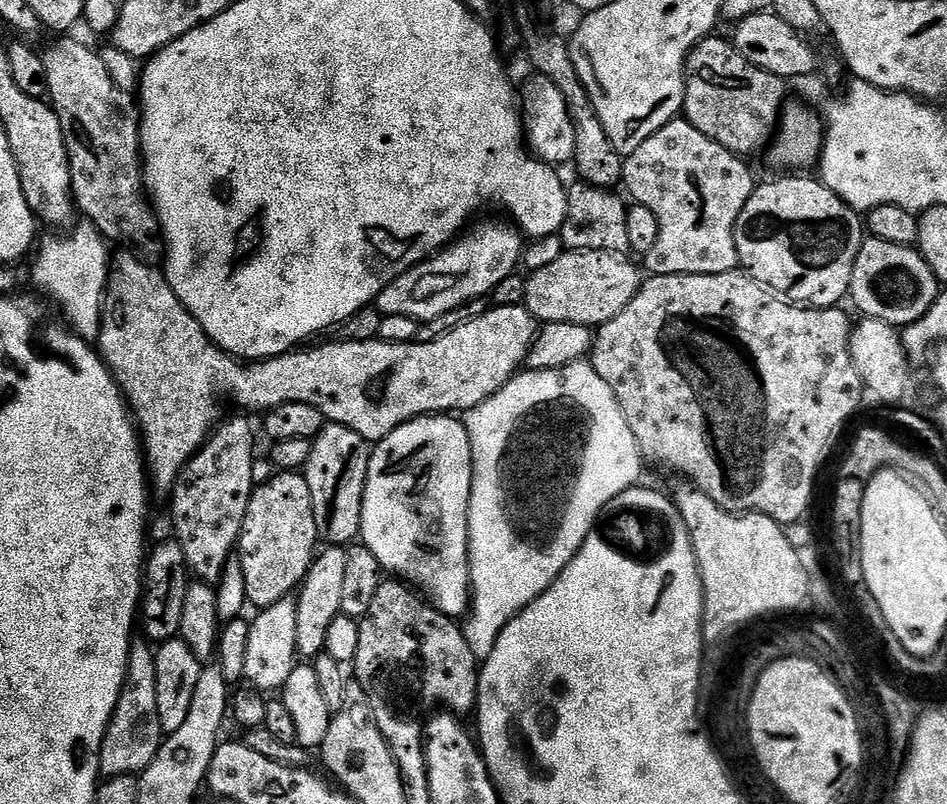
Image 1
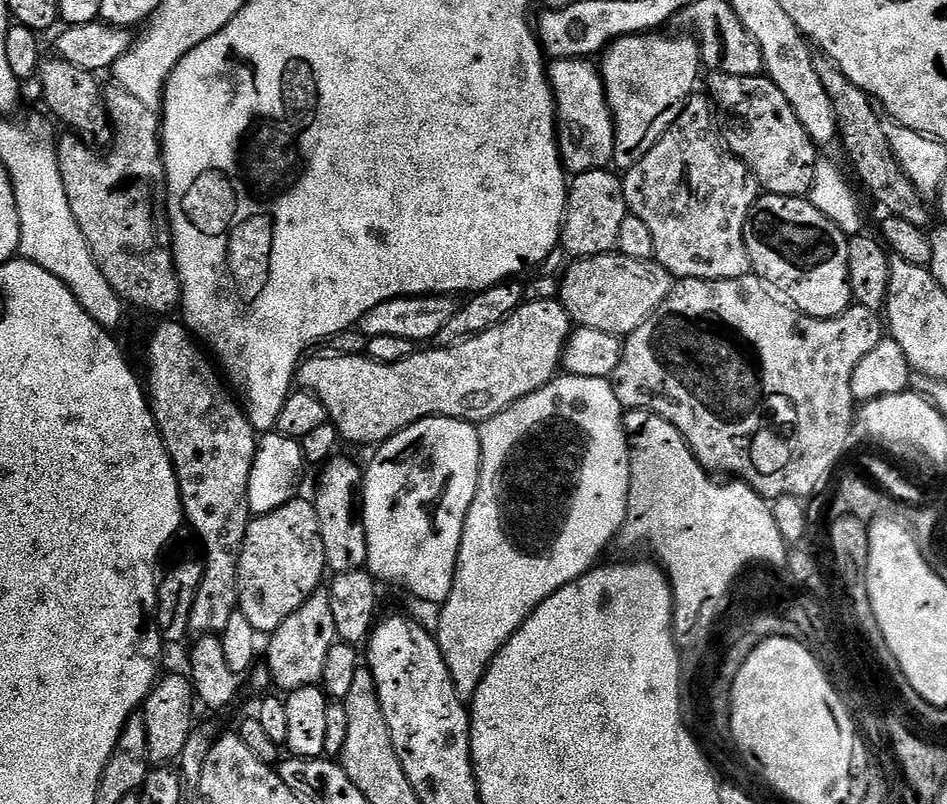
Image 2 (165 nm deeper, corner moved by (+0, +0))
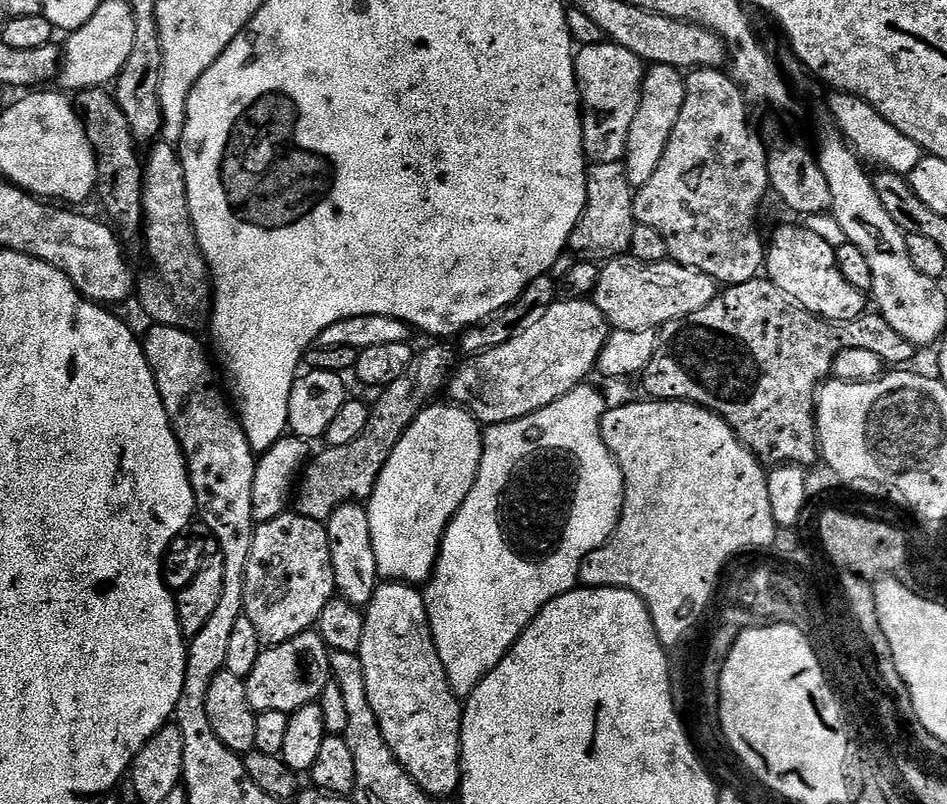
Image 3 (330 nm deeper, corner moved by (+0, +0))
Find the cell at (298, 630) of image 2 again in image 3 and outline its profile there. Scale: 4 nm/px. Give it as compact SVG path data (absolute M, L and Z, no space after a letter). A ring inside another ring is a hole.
M315 630L298 634L281 644L265 647L258 662L254 662L254 670L250 670L246 678L250 706L256 712L278 710L291 714L302 706L317 703L322 690L326 690L332 680L329 651L328 643Z

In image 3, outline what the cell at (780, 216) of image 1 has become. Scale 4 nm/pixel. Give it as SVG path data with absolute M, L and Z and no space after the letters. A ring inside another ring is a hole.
M784 224L766 244L766 276L782 294L790 294L806 311L824 320L853 320L866 311L865 293L859 292L838 270L836 249L813 231L796 224Z

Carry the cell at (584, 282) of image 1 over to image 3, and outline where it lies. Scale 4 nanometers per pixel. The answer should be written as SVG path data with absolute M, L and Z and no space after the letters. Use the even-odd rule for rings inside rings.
M625 254L613 256L605 264L608 265L603 265L600 268L600 277L590 299L598 306L598 310L602 310L609 325L615 330L634 330L635 332L638 330L659 330L671 320L686 318L686 314L700 310L718 294L718 285L714 278L710 278L690 266L677 264L671 258L662 262L638 262L638 258L634 258L631 254Z

